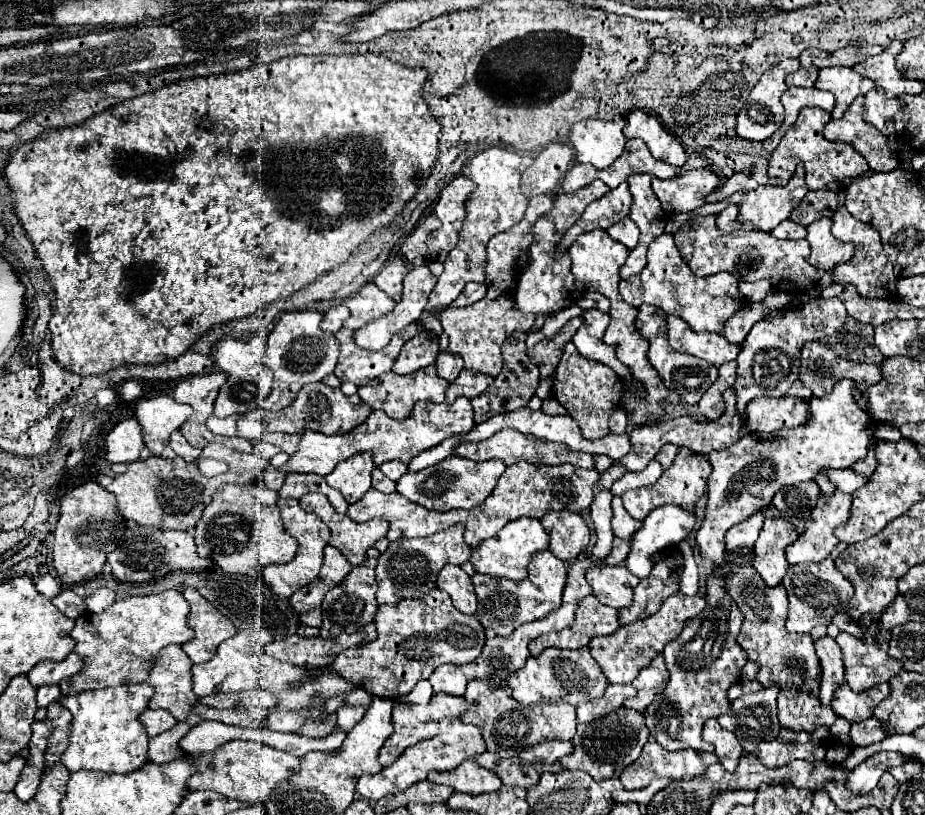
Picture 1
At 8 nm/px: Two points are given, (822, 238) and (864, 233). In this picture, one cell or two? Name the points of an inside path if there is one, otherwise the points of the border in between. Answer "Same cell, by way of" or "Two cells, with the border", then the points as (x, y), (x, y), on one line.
Two cells, with the border (830, 271), (837, 264), (844, 264), (846, 261), (851, 260), (854, 254), (853, 243), (841, 242), (841, 240), (837, 240), (833, 236), (832, 219)

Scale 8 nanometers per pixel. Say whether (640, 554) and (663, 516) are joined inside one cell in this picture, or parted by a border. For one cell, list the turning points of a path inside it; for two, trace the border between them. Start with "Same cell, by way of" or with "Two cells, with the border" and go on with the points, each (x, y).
Same cell, by way of (642, 553), (651, 522)

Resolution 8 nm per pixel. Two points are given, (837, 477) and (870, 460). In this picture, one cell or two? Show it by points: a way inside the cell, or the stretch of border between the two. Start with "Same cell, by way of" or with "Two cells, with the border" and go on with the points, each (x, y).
Two cells, with the border (850, 468), (851, 470), (854, 470), (857, 474), (861, 474), (861, 476), (866, 476), (868, 479)

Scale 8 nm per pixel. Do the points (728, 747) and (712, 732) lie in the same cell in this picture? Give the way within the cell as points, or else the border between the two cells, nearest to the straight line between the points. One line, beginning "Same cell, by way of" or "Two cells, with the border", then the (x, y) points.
Same cell, by way of (719, 740)

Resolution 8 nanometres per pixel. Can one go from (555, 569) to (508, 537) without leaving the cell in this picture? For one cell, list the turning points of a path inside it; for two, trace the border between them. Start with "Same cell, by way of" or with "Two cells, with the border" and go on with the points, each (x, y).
Two cells, with the border (475, 573), (500, 576), (520, 582), (527, 577), (531, 556), (535, 552), (548, 549)

